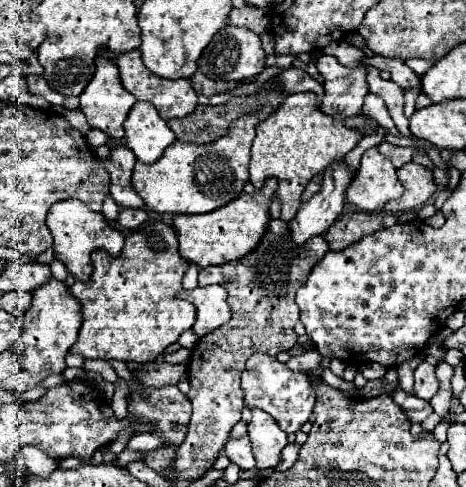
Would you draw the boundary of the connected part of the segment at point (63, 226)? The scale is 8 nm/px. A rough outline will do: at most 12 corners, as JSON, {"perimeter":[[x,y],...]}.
{"perimeter":[[75,199],[53,203],[47,227],[79,281],[91,277],[91,253],[113,257],[125,235]]}

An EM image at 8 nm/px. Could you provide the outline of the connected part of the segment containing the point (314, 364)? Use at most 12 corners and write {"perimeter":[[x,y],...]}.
{"perimeter":[[315,349],[291,357],[287,367],[295,373],[319,369],[321,355]]}

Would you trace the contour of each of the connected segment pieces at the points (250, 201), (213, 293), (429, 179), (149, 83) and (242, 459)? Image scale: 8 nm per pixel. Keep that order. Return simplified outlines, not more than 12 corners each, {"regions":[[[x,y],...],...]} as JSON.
{"regions":[[[277,189],[175,215],[179,253],[201,267],[255,249]],[[221,285],[183,291],[197,309],[193,333],[225,325],[231,309]],[[415,161],[397,169],[405,193],[387,213],[411,211],[437,191],[433,173]],[[131,49],[115,59],[123,87],[169,121],[197,107],[191,79],[161,79]],[[249,437],[229,439],[223,453],[241,469],[253,469]]]}

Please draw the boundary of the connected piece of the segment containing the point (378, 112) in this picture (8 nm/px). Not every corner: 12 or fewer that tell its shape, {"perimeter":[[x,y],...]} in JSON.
{"perimeter":[[369,92],[365,96],[363,113],[399,137],[385,101]]}

